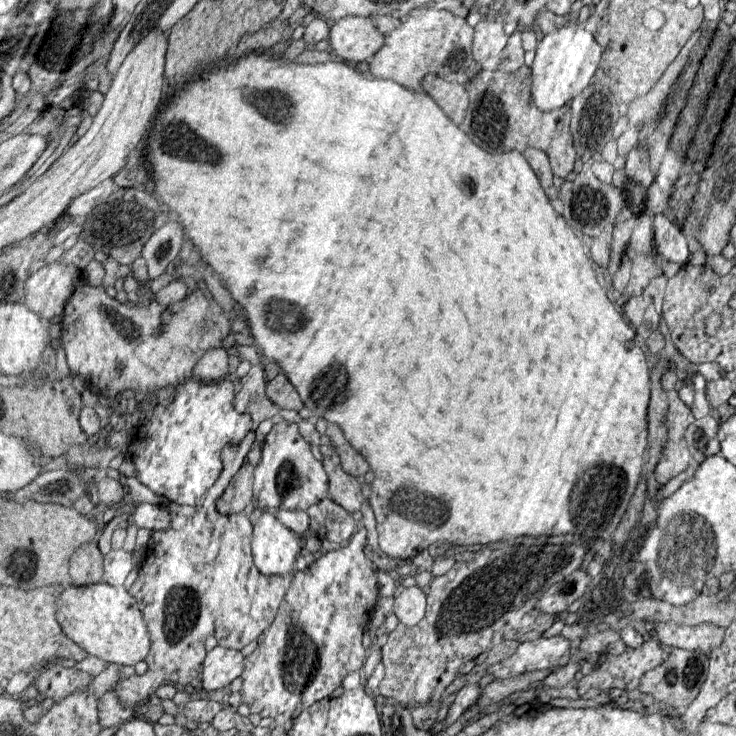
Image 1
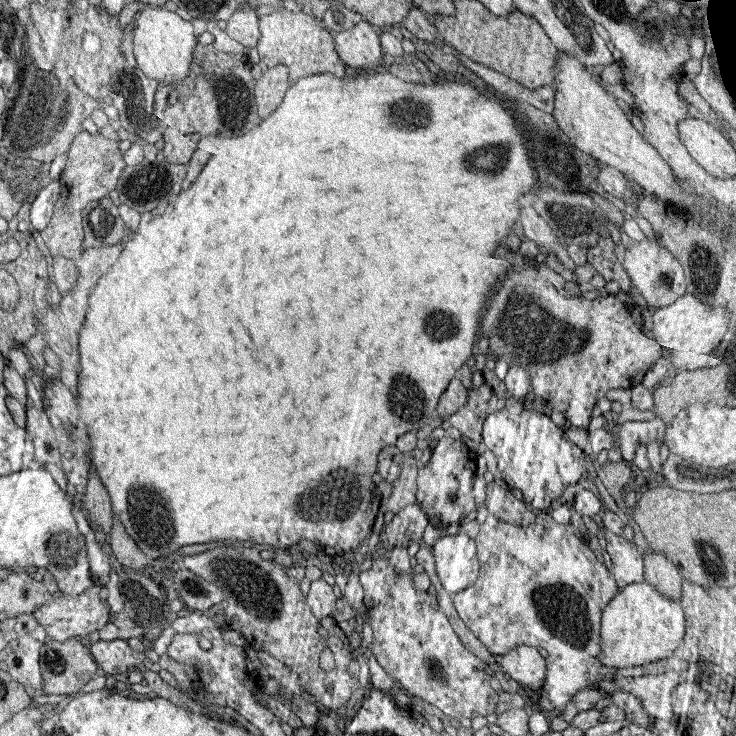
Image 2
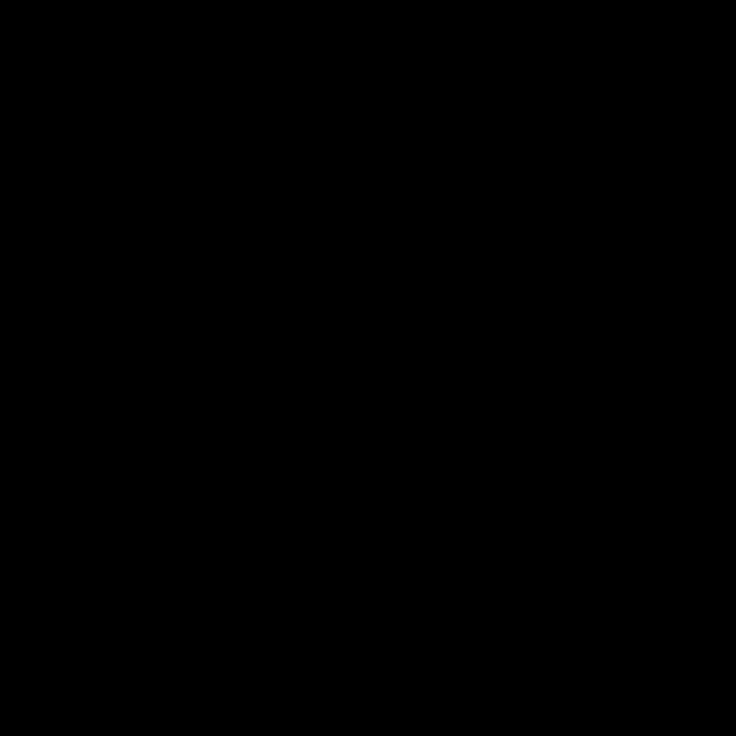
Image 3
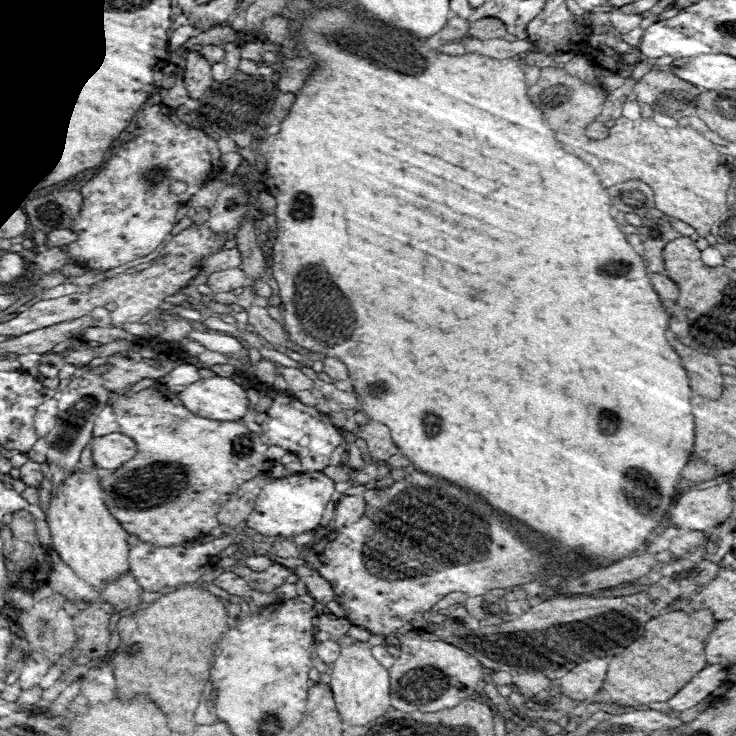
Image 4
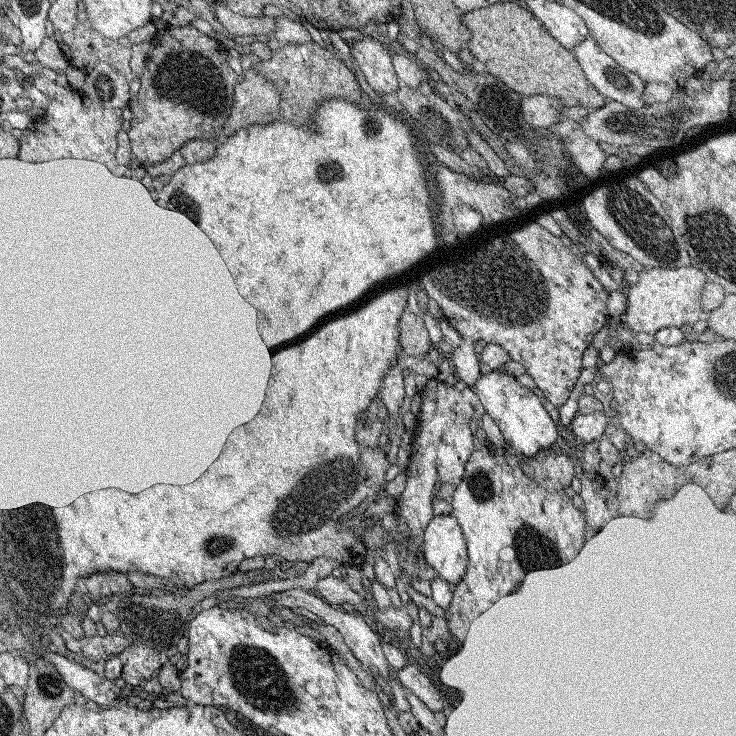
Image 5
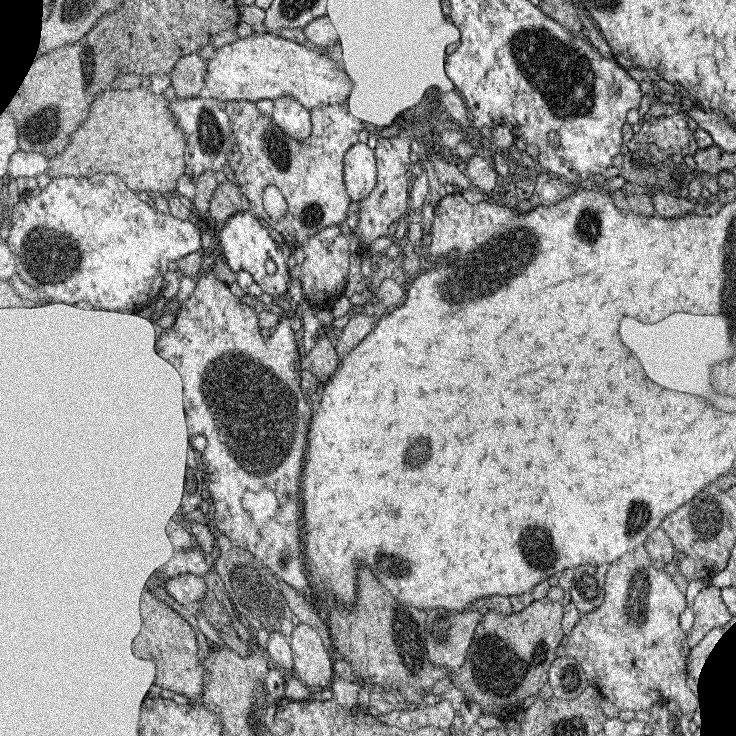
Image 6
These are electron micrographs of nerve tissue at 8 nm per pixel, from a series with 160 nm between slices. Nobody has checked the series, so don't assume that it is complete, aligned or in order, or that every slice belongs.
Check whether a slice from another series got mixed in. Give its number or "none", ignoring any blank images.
none

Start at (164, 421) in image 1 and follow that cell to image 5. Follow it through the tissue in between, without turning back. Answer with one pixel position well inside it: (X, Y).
(527, 426)

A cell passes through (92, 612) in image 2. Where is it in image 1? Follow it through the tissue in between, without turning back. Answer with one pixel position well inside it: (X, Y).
(705, 637)

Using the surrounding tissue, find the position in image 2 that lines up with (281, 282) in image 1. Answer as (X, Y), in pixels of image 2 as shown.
(462, 287)

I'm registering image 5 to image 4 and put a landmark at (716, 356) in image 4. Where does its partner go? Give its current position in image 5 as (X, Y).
(244, 87)

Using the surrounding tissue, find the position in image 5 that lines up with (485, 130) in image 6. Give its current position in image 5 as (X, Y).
(333, 627)

